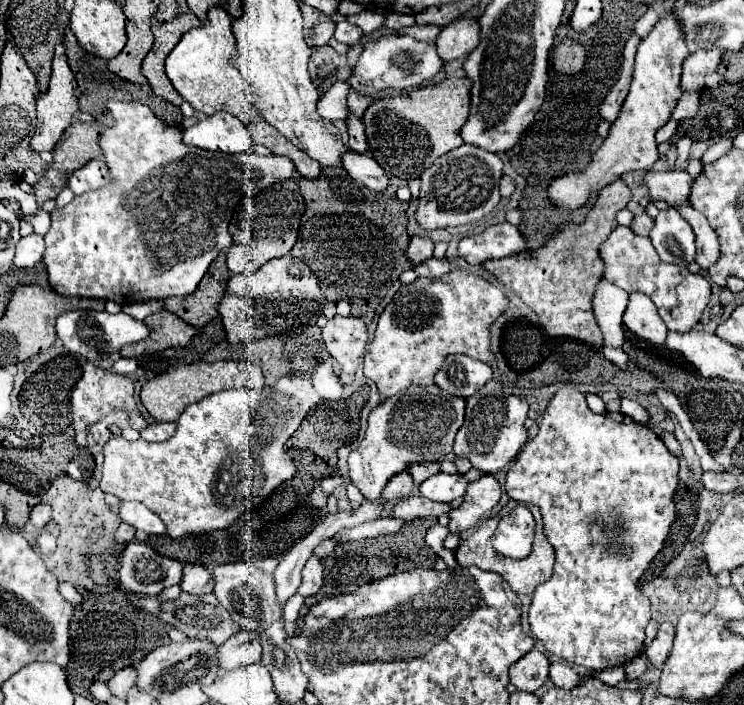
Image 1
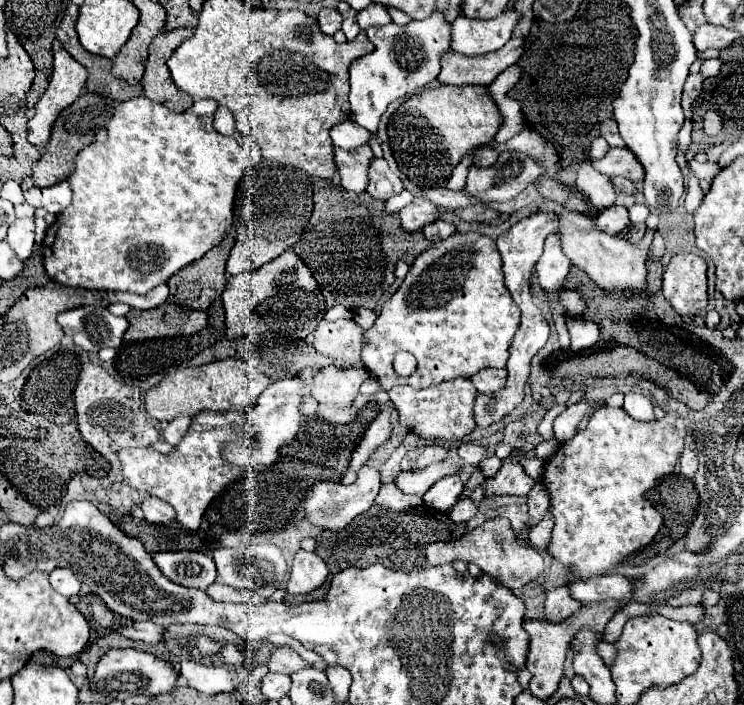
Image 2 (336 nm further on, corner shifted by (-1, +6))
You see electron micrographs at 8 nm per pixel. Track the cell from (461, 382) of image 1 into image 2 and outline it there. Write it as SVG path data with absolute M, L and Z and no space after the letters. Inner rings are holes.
M483 368L483 370L479 370L477 374L471 376L471 382L473 382L473 386L477 388L477 392L491 394L491 392L503 388L505 376L507 376L507 370L499 370L499 368Z

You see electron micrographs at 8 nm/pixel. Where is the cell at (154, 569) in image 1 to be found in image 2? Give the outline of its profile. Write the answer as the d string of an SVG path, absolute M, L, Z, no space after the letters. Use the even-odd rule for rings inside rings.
M157 552L153 554L159 570L175 584L187 588L207 588L215 582L213 558L203 552Z

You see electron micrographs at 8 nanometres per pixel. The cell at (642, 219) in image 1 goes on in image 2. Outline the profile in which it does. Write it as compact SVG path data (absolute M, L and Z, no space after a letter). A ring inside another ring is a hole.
M611 206L611 208L603 210L597 218L593 218L593 222L599 230L613 234L613 236L621 234L631 224L629 210L625 206Z

